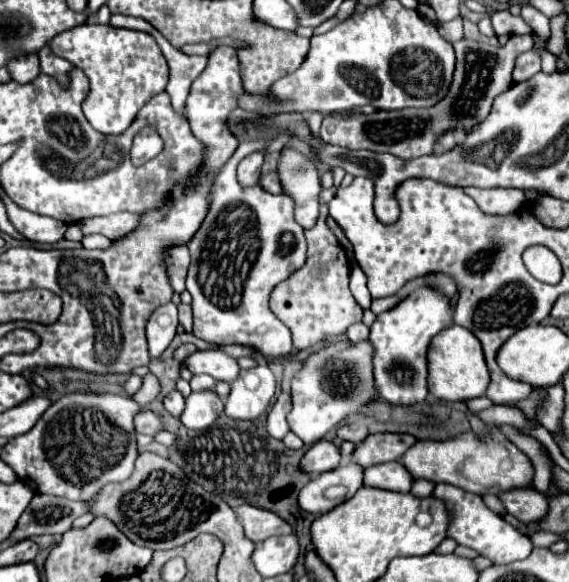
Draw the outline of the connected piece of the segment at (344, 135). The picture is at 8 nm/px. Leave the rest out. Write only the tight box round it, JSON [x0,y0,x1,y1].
[320,35,534,159]

